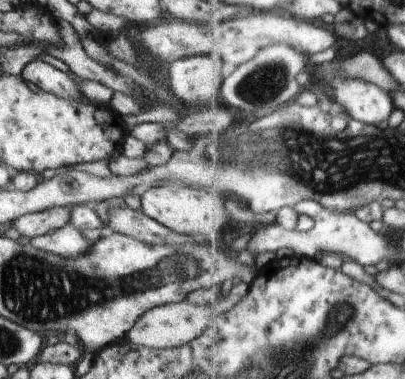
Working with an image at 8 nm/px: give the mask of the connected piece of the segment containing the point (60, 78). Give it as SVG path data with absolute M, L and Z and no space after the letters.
M32 60L24 66L21 77L33 82L48 93L58 95L58 98L83 98L78 88L77 79L68 72L63 72L44 60Z

